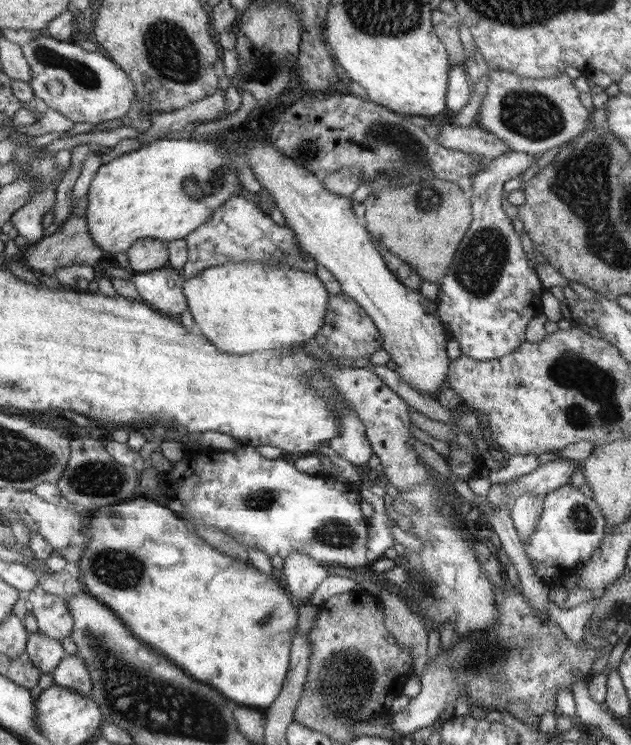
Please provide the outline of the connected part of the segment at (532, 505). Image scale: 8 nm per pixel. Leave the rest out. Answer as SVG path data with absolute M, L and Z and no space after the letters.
M526 493L518 497L512 505L511 517L514 528L523 544L536 530L538 521L542 516L544 501L545 498L542 496Z

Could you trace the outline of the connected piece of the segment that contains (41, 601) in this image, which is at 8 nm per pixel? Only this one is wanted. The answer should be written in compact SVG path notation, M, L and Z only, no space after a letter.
M38 584L27 592L26 602L36 617L39 632L60 641L71 636L74 620L66 599L46 592Z

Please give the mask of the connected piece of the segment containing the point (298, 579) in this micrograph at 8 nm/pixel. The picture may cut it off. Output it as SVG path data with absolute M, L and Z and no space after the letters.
M292 552L284 560L282 572L285 587L291 592L292 600L295 600L298 606L310 602L313 592L329 575L327 566L301 552Z

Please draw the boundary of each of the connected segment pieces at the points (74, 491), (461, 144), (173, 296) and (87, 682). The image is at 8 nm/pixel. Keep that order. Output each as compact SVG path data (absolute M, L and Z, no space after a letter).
M86 436L70 441L70 456L66 468L55 485L64 499L82 509L94 511L101 506L132 500L139 480L140 473L129 466L118 464L108 451L104 450L104 443L94 440L94 436Z
M444 124L436 142L452 150L483 156L488 162L511 150L508 143L504 143L477 124L469 127Z
M170 265L159 270L136 273L131 277L142 302L165 316L178 318L189 307L185 294L185 278Z
M68 655L52 672L53 682L63 688L74 689L78 693L90 695L92 681L83 660L75 655Z

